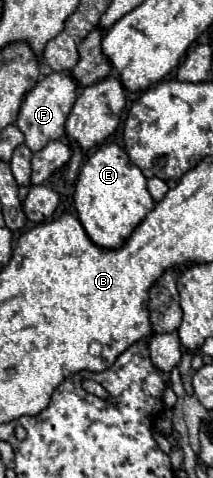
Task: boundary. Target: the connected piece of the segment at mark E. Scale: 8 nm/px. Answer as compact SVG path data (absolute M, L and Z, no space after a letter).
M104 144L86 160L76 180L74 206L86 234L94 244L102 248L120 248L126 242L132 230L154 208L146 182L148 180L140 168L130 162L126 150L118 144Z

